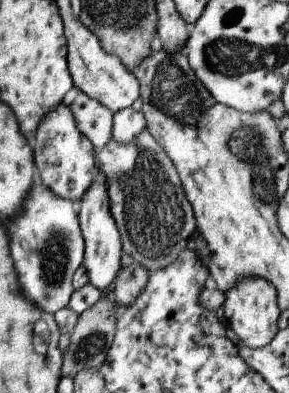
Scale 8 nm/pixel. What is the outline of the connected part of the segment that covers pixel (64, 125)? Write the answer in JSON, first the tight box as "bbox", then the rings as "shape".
{"bbox":[33,102,99,202],"shape":[[[64,102],[58,104],[52,112],[48,112],[38,124],[38,130],[34,132],[33,157],[37,181],[56,196],[78,202],[99,173],[95,148],[92,142],[78,130],[74,114],[70,106],[66,106]]]}

